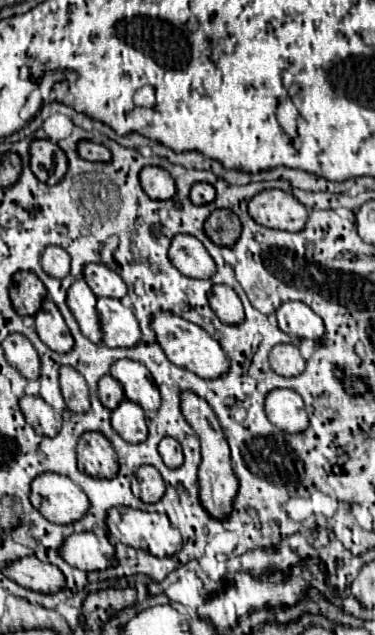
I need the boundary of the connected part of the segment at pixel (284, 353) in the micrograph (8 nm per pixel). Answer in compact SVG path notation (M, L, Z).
M274 345L270 351L270 365L278 375L294 377L304 371L304 359L296 345Z

